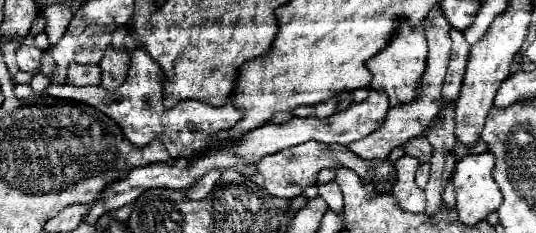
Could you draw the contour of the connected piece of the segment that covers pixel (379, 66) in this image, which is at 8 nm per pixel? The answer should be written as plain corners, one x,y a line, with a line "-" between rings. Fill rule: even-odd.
400,21
400,29
398,29
398,33
392,37
392,41
388,43
388,47
368,61
368,69
370,69
372,75
374,75
374,77
372,77
372,83
370,83
370,89
384,91
384,93
388,95
390,107
410,103
410,101
416,99
416,95
418,95
420,79
422,79
422,75
424,75
426,57
428,57
428,45
426,45
424,29
422,29
422,27
410,29
408,23

